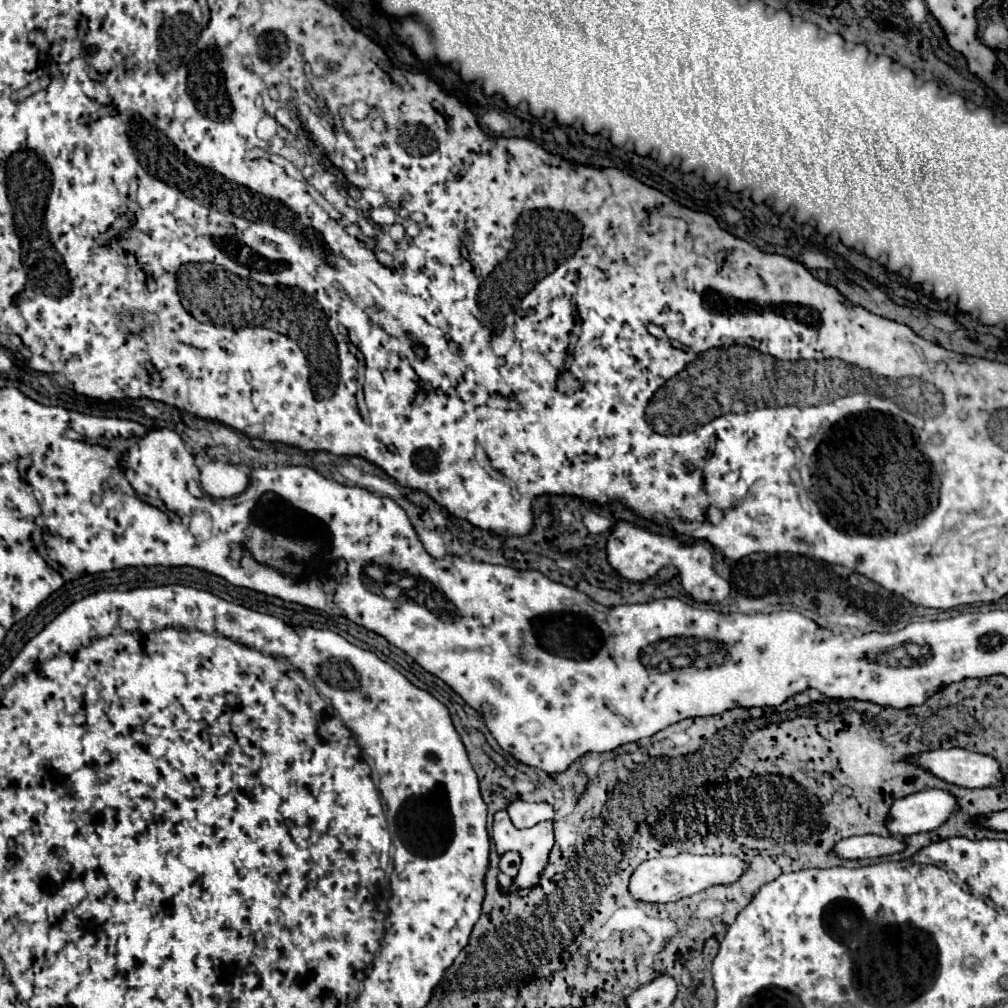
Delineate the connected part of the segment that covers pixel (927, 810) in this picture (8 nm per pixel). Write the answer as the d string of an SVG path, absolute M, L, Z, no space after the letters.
M936 788L922 790L892 804L888 828L892 834L902 836L932 832L958 812L958 808L954 794Z

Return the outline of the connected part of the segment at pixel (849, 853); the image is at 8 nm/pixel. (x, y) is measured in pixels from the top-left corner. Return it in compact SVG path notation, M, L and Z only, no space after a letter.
M866 834L866 836L852 836L852 838L844 838L836 844L836 852L842 858L850 858L850 860L860 860L860 858L878 858L878 856L892 856L898 854L906 848L904 838L902 836L874 836L874 834Z

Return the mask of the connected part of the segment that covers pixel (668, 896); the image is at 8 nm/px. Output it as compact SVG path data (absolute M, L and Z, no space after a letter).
M678 854L674 858L654 858L646 860L638 866L638 870L630 878L630 894L636 900L644 902L676 902L684 896L692 896L710 886L730 886L740 874L748 870L748 862L736 856L712 854L712 856L694 856L694 854Z

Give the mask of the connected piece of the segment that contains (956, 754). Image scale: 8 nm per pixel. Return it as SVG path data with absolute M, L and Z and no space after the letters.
M962 748L930 750L912 756L912 762L930 770L934 776L964 788L986 788L1002 784L1000 764L992 756L968 752Z

